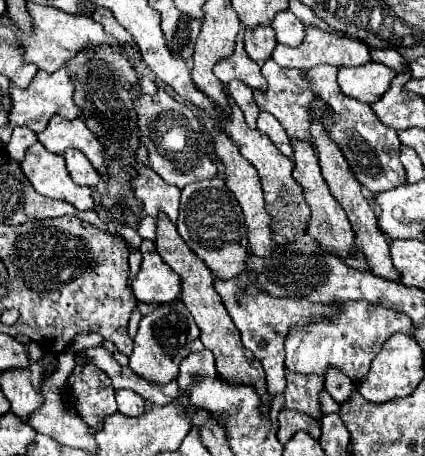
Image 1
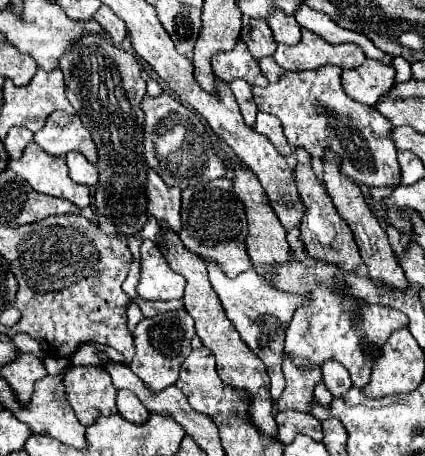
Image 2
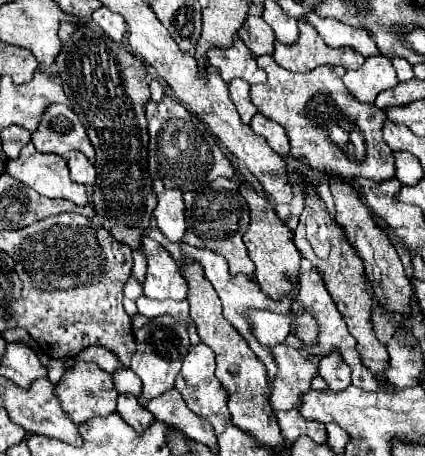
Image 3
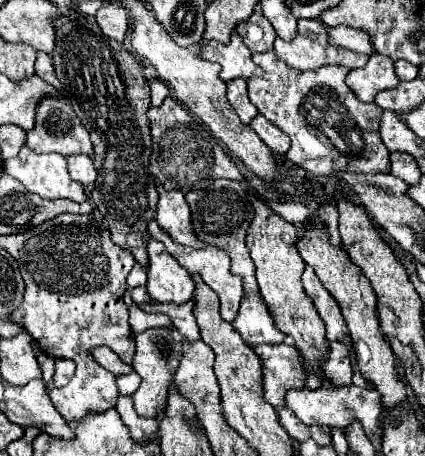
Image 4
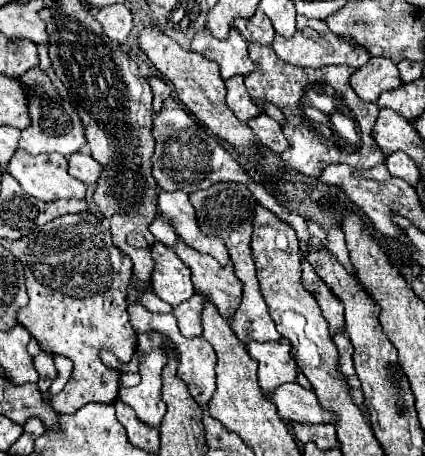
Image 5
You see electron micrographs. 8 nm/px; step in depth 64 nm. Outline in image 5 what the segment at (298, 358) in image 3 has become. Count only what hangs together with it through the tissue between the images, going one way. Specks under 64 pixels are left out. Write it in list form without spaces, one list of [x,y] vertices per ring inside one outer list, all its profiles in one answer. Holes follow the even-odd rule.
[[[250,342],[246,348],[260,364],[258,378],[264,396],[270,396],[286,382],[296,382],[298,366],[288,342]]]

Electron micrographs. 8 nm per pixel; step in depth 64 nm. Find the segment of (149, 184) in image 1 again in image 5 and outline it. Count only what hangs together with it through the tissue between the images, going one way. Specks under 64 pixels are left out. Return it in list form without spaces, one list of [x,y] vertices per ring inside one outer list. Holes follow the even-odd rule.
[[[160,190],[158,196],[158,212],[164,220],[168,220],[174,228],[174,232],[184,238],[184,242],[198,250],[198,252],[206,252],[210,256],[214,256],[220,264],[226,264],[230,260],[228,250],[224,248],[224,242],[220,238],[212,240],[208,236],[204,236],[196,224],[196,214],[194,208],[188,200],[186,192],[164,192]]]

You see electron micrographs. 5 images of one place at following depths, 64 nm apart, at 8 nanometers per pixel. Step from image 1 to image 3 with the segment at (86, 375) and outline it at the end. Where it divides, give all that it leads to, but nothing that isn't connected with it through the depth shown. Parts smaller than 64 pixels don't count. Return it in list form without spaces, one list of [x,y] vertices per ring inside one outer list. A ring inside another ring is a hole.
[[[74,360],[73,366],[67,371],[58,386],[56,386],[56,394],[62,402],[64,412],[68,412],[68,416],[76,422],[76,424],[84,424],[94,416],[108,416],[112,412],[116,412],[116,400],[118,400],[118,392],[114,388],[112,382],[112,374],[100,370],[96,364],[92,362],[82,362]]]

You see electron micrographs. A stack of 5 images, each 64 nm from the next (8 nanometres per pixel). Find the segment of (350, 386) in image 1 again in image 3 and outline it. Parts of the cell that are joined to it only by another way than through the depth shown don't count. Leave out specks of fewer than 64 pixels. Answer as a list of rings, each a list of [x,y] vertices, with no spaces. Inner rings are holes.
[[[332,352],[330,356],[320,360],[318,374],[326,380],[326,384],[332,392],[340,392],[350,386],[350,368],[348,368],[348,364],[344,364],[340,360],[338,352]]]

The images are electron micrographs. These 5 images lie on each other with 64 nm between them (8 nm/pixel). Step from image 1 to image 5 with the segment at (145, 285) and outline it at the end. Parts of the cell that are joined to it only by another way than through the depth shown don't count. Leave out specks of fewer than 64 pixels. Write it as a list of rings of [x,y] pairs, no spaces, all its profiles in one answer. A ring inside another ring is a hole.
[[[160,242],[152,244],[152,258],[152,292],[172,306],[188,300],[194,294],[188,266]]]

